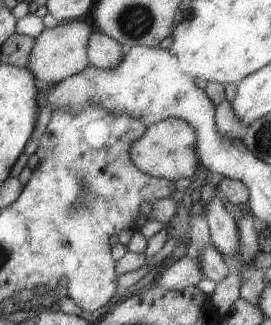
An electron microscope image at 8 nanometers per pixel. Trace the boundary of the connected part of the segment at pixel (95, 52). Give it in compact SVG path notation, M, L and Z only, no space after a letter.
M93 30L88 40L88 57L90 64L100 69L114 69L120 63L127 48L117 40Z

